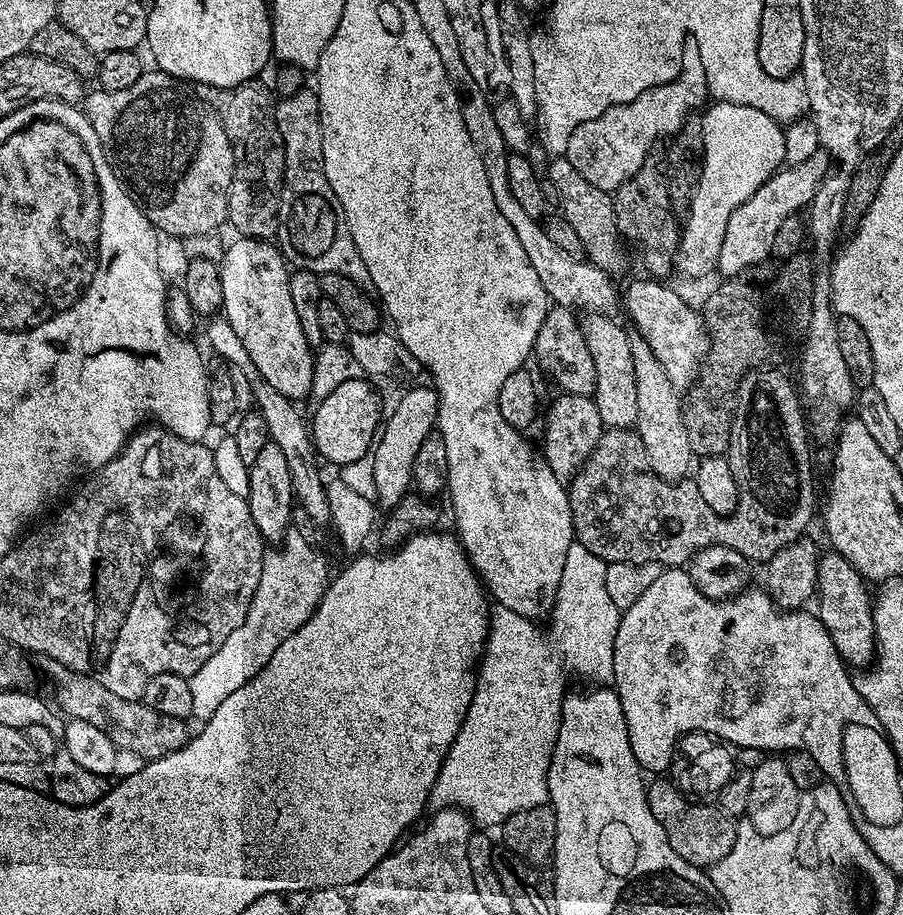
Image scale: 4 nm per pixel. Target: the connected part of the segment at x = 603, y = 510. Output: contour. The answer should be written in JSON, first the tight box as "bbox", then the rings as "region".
{"bbox":[567,370,818,568],"region":[[[760,370],[760,380],[764,380],[764,388],[768,388],[768,392],[772,392],[772,396],[776,396],[776,404],[780,404],[780,416],[784,416],[784,420],[792,420],[792,424],[784,424],[784,428],[788,428],[788,440],[792,440],[792,452],[796,452],[796,472],[784,472],[784,476],[780,476],[780,484],[776,484],[776,492],[764,492],[764,488],[760,488],[760,492],[756,492],[756,500],[752,500],[752,508],[748,508],[748,496],[744,496],[744,504],[738,504],[729,516],[719,516],[714,514],[714,510],[710,510],[710,506],[706,506],[706,501],[703,500],[702,494],[698,494],[695,479],[685,478],[675,482],[663,480],[653,470],[650,466],[650,458],[646,458],[646,446],[642,446],[642,438],[635,430],[632,428],[610,428],[601,434],[600,441],[594,446],[594,450],[588,455],[584,465],[577,470],[576,475],[572,477],[567,485],[575,543],[586,546],[586,550],[590,550],[590,554],[598,554],[598,558],[602,558],[607,565],[612,563],[658,563],[663,565],[664,568],[679,568],[687,565],[695,552],[711,544],[730,546],[730,550],[738,550],[738,554],[742,554],[749,562],[757,562],[756,560],[767,562],[772,555],[777,554],[778,550],[790,546],[795,540],[803,537],[808,532],[808,523],[812,520],[812,510],[815,506],[817,509],[818,506],[818,496],[816,500],[816,492],[812,489],[812,464],[808,461],[808,432],[810,436],[810,428],[807,423],[796,424],[796,420],[806,420],[806,408],[798,393],[797,385],[793,381],[791,384],[782,373]]]}

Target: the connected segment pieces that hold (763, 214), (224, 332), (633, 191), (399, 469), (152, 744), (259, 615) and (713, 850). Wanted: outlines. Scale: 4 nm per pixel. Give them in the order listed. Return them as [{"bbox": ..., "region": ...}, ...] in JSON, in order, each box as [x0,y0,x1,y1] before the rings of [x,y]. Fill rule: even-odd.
[{"bbox":[716,150,830,277],"region":[[[819,150],[806,162],[800,162],[796,167],[784,166],[773,173],[760,189],[755,190],[754,194],[730,215],[716,268],[720,272],[724,271],[725,277],[729,277],[769,259],[773,255],[774,238],[778,238],[778,226],[782,226],[786,217],[811,204],[814,190],[828,171],[830,157],[827,152]]]},{"bbox":[206,316,332,526],"region":[[[214,316],[207,321],[207,324],[206,338],[214,350],[212,352],[230,366],[239,368],[243,372],[247,383],[250,385],[250,390],[253,391],[255,407],[262,414],[262,418],[266,420],[271,443],[278,445],[282,454],[286,454],[286,466],[290,466],[292,495],[295,503],[306,510],[306,513],[310,514],[310,518],[316,520],[316,523],[321,526],[327,525],[332,519],[328,489],[325,477],[320,477],[320,468],[316,465],[318,454],[313,448],[310,426],[306,421],[306,416],[304,420],[303,414],[296,409],[299,407],[282,394],[278,394],[278,390],[274,390],[272,384],[260,384],[262,374],[259,373],[258,366],[251,361],[246,346],[243,345],[241,338],[235,333],[227,319],[223,316]]]},{"bbox":[612,158,681,278],"region":[[[655,158],[645,160],[644,165],[623,186],[616,189],[612,205],[621,237],[628,242],[633,240],[640,247],[644,264],[648,267],[647,275],[652,278],[668,278],[664,276],[671,272],[673,274],[681,225],[678,222],[676,224],[677,213],[670,202],[668,177],[664,173],[663,163]]]},{"bbox":[370,387,438,510],"region":[[[435,387],[412,388],[392,408],[392,413],[387,413],[382,427],[375,438],[374,447],[371,449],[370,457],[373,460],[374,486],[379,507],[384,510],[392,509],[395,504],[404,496],[409,494],[414,481],[412,471],[414,470],[414,458],[418,458],[418,446],[436,428],[436,415],[438,414],[438,402]]]},{"bbox":[43,659,190,762],"region":[[[45,659],[43,664],[45,674],[56,687],[56,700],[61,708],[59,711],[73,720],[92,723],[97,730],[102,730],[110,738],[110,742],[114,742],[118,750],[138,754],[147,762],[176,752],[188,743],[190,731],[188,732],[189,725],[185,721],[170,718],[170,714],[158,714],[158,710],[150,710],[143,699],[118,698],[118,694],[110,694],[110,690],[106,690],[102,682],[70,670],[62,666],[62,662]]]},{"bbox":[188,531,330,722],"region":[[[296,531],[285,532],[278,546],[267,553],[262,566],[258,590],[246,610],[248,624],[241,622],[232,631],[232,640],[226,638],[193,676],[188,677],[192,699],[192,716],[206,722],[222,706],[222,701],[234,694],[238,686],[246,686],[262,666],[270,664],[268,652],[274,654],[294,630],[298,630],[314,614],[324,590],[330,583],[328,560],[322,551],[306,544]]]},{"bbox":[646,779,737,870],"region":[[[667,779],[653,780],[656,781],[653,784],[651,781],[646,788],[650,814],[654,814],[654,818],[658,818],[658,826],[666,830],[666,838],[670,838],[670,846],[674,846],[678,855],[686,858],[686,862],[690,862],[695,868],[708,870],[713,864],[722,862],[722,858],[726,858],[726,854],[730,854],[734,846],[737,821],[720,811],[719,807],[712,805],[711,808],[708,805],[711,803],[697,802],[685,796]]]}]

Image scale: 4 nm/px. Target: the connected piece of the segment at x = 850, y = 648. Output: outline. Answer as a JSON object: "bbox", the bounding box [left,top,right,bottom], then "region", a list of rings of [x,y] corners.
{"bbox":[814,550,876,670],"region":[[[828,550],[817,562],[817,584],[814,595],[815,611],[822,626],[830,634],[845,665],[856,670],[864,670],[876,659],[876,631],[874,630],[873,593],[868,593],[869,585],[858,570],[842,554]]]}

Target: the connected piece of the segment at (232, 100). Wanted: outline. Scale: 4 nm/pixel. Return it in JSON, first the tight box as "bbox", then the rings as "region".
{"bbox":[198,82,284,241],"region":[[[245,82],[233,88],[204,86],[199,89],[198,95],[218,114],[230,138],[232,149],[236,152],[236,169],[228,191],[227,223],[233,224],[240,231],[237,233],[241,237],[271,241],[278,230],[278,218],[280,217],[280,191],[284,188],[284,147],[282,146],[282,134],[278,130],[278,122],[275,118],[276,104],[273,93],[267,83],[260,83]]]}

